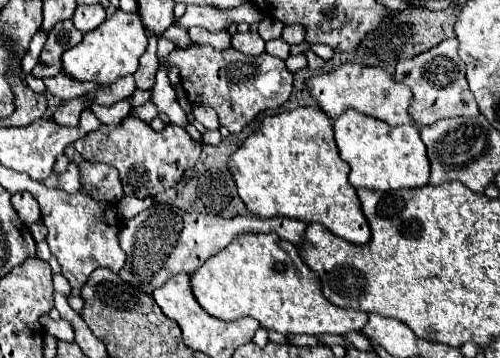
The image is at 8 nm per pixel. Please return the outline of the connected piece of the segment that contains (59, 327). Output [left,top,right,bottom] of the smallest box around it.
[41,314,75,342]

